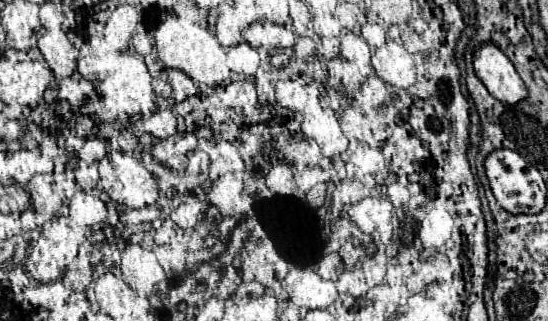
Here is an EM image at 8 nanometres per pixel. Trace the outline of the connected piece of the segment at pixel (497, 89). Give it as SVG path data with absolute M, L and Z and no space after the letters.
M484 43L474 53L474 71L486 89L502 103L516 105L528 97L528 89L520 79L512 61L492 43Z

